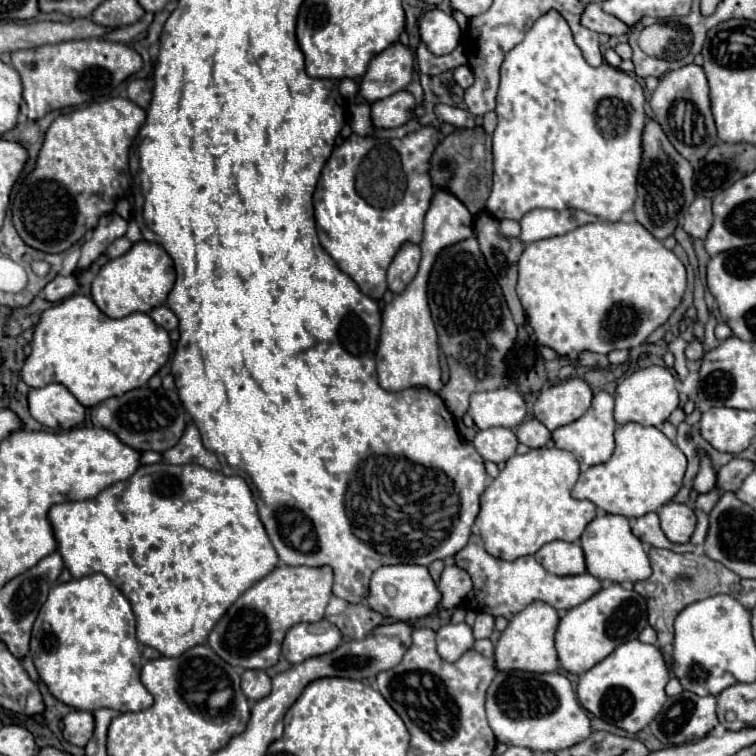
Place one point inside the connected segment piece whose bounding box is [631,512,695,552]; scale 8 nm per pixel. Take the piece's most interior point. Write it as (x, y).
(647, 529)

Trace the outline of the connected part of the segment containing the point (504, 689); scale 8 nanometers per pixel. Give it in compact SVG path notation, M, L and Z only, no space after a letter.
M497 672L487 692L487 720L497 742L533 752L565 750L589 738L591 724L567 676L535 672Z

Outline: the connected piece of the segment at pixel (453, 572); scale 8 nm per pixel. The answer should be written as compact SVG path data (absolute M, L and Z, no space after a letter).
M447 564L445 570L441 572L437 588L441 592L437 612L441 612L441 610L449 610L449 608L459 606L463 602L463 598L471 592L473 584L471 584L471 578L465 570L457 568L455 564Z

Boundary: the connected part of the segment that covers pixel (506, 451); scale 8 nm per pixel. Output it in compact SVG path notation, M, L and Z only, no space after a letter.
M487 428L475 434L473 446L483 460L497 464L497 462L507 462L515 454L517 438L509 428Z

